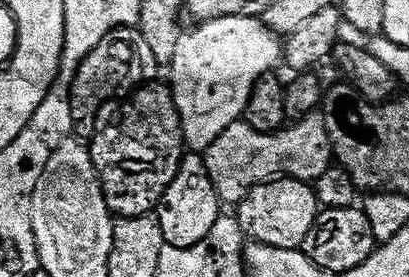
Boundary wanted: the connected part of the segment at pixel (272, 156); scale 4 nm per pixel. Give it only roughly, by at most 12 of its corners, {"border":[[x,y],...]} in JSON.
{"border":[[322,117],[273,134],[246,120],[205,152],[220,203],[333,165]]}

